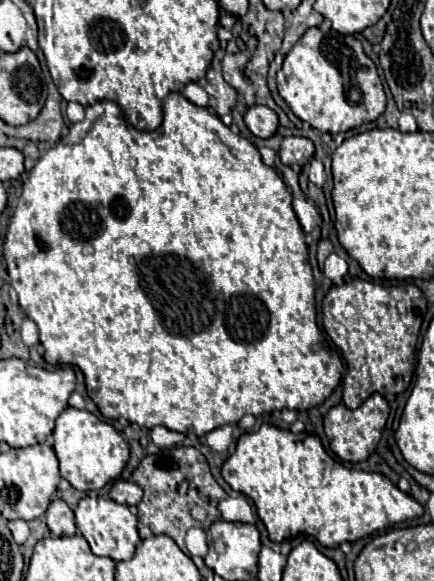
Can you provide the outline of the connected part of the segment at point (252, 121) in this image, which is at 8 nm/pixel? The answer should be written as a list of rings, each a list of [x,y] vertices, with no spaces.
[[[264,105],[248,107],[248,111],[244,115],[244,123],[256,137],[262,137],[262,139],[272,137],[278,129],[276,113],[270,107],[264,107]]]

